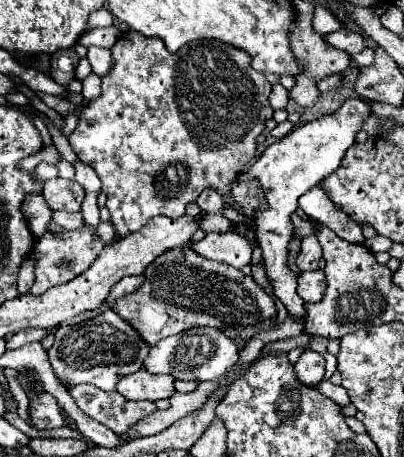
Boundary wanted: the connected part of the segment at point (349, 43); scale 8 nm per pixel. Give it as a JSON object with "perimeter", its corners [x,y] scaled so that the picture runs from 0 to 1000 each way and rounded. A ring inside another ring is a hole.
{"perimeter":[[[842,63],[832,72],[812,72],[807,77],[807,90],[837,107],[851,107],[861,116],[891,116],[901,112],[911,98],[906,98],[906,81],[896,72],[876,72],[876,68],[856,68],[856,63]]]}

